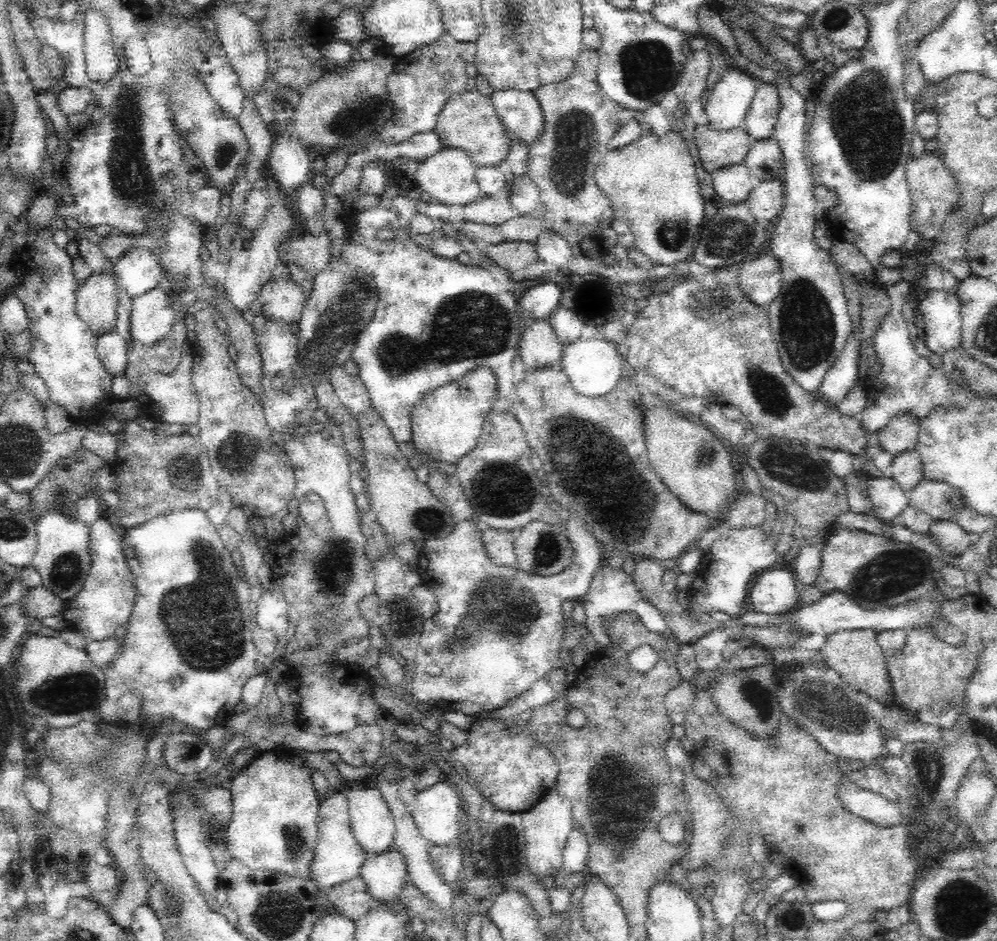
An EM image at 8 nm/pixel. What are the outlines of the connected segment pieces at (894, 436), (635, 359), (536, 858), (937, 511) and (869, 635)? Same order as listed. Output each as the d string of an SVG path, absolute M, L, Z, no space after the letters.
M913 413L894 416L890 423L875 433L879 446L894 457L914 449L919 433L919 420Z
M741 265L732 266L732 268L722 268L712 270L702 270L702 272L696 272L695 269L689 269L685 272L685 280L682 284L674 286L670 292L662 292L661 294L652 294L647 297L648 305L643 310L634 316L634 323L628 330L628 338L626 345L632 348L633 352L628 354L626 360L628 364L634 369L638 366L647 366L650 372L654 373L656 378L659 378L666 386L677 390L686 399L691 397L708 398L708 400L715 402L716 405L732 405L742 411L742 416L751 424L752 431L755 432L757 438L762 440L768 439L770 436L774 436L776 440L780 439L795 439L805 440L808 446L830 448L832 450L842 450L842 452L851 452L853 455L861 455L869 444L870 435L868 430L862 426L862 414L857 415L844 415L838 411L838 406L832 405L825 400L823 394L818 391L808 392L804 390L798 382L794 380L794 377L786 372L784 365L781 363L781 358L778 352L777 345L773 340L771 327L769 326L769 316L766 316L767 308L756 306L754 302L750 301L742 291L742 287L739 286L738 276L739 268Z
M552 789L520 816L526 845L525 857L530 872L539 878L554 876L562 866L563 850L567 838L574 830L570 801Z
M924 477L906 493L908 505L932 517L932 520L954 521L958 512L966 508L962 493L946 482Z
M870 629L843 630L827 637L824 646L819 650L820 656L833 668L854 693L864 693L883 705L892 705L894 691L887 658L883 648L878 644L877 633Z

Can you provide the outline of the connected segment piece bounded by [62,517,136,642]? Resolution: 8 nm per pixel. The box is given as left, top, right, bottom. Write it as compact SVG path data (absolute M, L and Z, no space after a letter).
M98 518L89 530L91 569L82 590L65 603L62 610L69 629L84 634L89 641L104 640L118 626L126 625L136 602L135 578L123 551L122 534L114 530L107 519Z

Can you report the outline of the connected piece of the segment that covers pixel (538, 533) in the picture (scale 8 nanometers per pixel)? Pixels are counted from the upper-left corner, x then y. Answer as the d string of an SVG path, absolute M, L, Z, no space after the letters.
M560 520L556 524L549 525L542 521L532 521L518 530L513 544L517 560L515 568L543 577L568 570L573 550L565 531L565 523Z

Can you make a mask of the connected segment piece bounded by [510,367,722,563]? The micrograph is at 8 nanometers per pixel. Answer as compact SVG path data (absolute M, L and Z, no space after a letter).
M560 367L539 368L538 370L524 372L524 376L522 376L515 385L517 399L514 401L514 404L510 406L510 409L514 417L518 420L520 427L525 432L528 446L543 462L542 467L546 474L543 481L551 490L550 500L560 502L562 509L569 510L569 518L576 520L580 525L584 525L601 544L617 548L618 552L630 554L634 559L654 560L655 562L666 560L668 563L673 563L681 558L682 553L684 553L686 549L695 545L696 540L705 532L708 532L710 529L718 528L722 524L722 520L719 517L711 519L704 513L694 512L686 508L679 501L679 498L674 496L674 494L670 492L670 489L658 480L658 476L654 476L652 480L646 478L646 476L652 474L652 470L646 472L646 468L648 468L648 453L644 436L644 420L645 411L647 409L642 402L638 385L625 373L623 373L620 380L618 380L617 386L614 386L609 393L601 397L587 397L578 394L578 392L574 390L567 374Z

